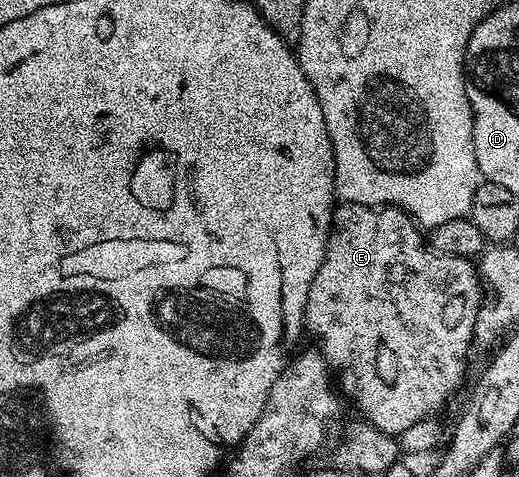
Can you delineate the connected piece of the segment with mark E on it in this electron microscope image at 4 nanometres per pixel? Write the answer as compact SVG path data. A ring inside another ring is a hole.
M346 202L344 204L338 205L333 211L333 229L329 231L329 243L325 249L325 259L323 264L319 264L319 272L315 272L315 280L311 280L311 292L307 292L307 308L305 309L305 324L304 329L309 330L311 333L317 337L317 342L321 347L319 347L319 353L326 362L329 363L329 369L335 375L336 381L339 383L340 389L353 397L353 402L362 410L362 415L367 416L368 421L372 422L374 426L378 426L383 432L394 436L400 436L407 428L411 428L411 424L415 424L423 420L424 418L436 415L438 412L436 410L441 410L449 401L453 398L453 393L460 388L465 382L465 373L469 370L469 345L474 345L475 339L473 337L473 329L477 323L477 313L479 308L483 304L483 283L479 277L479 270L476 265L470 259L460 258L459 256L451 256L450 254L440 254L435 252L429 246L426 235L422 233L416 222L413 221L410 215L406 214L405 211L397 209L395 206L382 206L380 208L375 206L364 206L363 204L351 204Z

